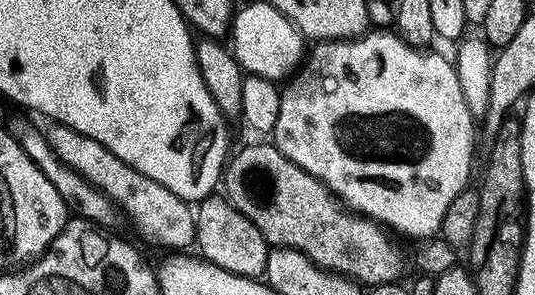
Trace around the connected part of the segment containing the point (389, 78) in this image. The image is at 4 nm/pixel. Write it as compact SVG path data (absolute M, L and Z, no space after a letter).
M373 29L358 38L343 38L337 42L316 42L313 47L306 61L295 71L296 82L289 81L289 86L283 87L278 108L278 124L274 131L274 145L290 160L294 160L298 168L310 172L310 176L326 184L349 210L371 218L373 222L380 223L397 235L405 234L408 238L416 238L415 240L437 237L441 233L443 217L446 216L451 201L469 185L468 177L472 174L472 153L476 150L476 138L478 142L478 126L470 116L470 108L466 108L466 96L462 92L462 84L458 82L455 65L449 59L447 62L440 54L426 54L430 52L425 52L419 46L411 46L391 29Z

